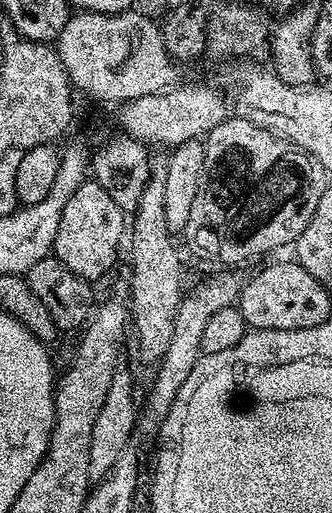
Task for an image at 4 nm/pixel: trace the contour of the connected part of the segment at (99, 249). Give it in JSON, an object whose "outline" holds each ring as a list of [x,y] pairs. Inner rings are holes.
{"outline":[[[90,178],[78,187],[76,194],[68,198],[64,206],[64,214],[60,218],[60,226],[56,230],[56,238],[52,255],[72,274],[91,282],[97,282],[101,276],[106,276],[110,272],[110,267],[118,260],[118,247],[123,247],[124,233],[128,228],[127,217],[112,202],[108,190],[100,186],[98,181]]]}

